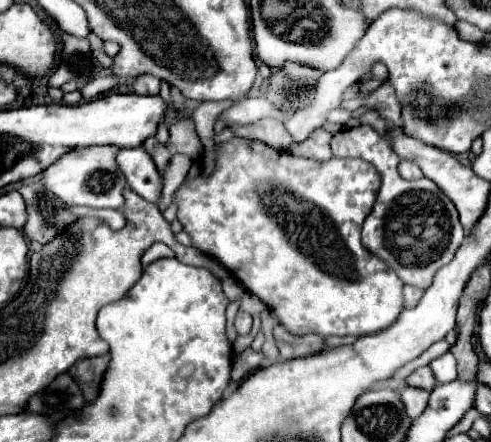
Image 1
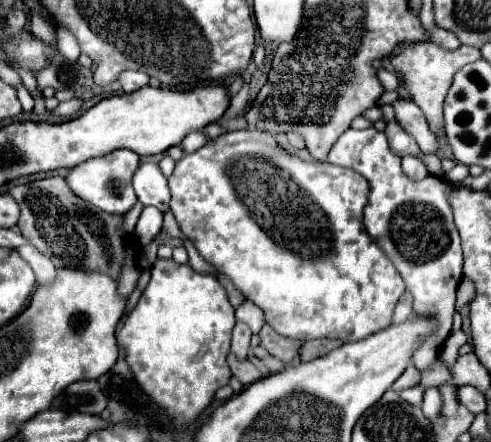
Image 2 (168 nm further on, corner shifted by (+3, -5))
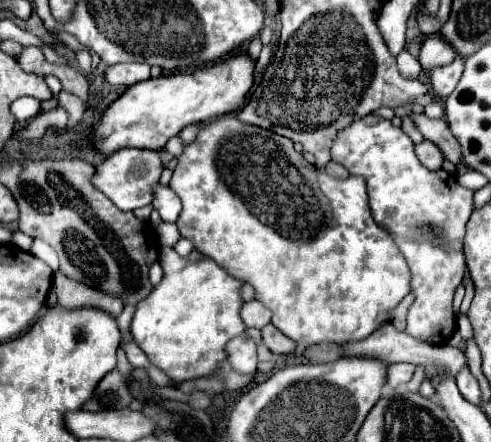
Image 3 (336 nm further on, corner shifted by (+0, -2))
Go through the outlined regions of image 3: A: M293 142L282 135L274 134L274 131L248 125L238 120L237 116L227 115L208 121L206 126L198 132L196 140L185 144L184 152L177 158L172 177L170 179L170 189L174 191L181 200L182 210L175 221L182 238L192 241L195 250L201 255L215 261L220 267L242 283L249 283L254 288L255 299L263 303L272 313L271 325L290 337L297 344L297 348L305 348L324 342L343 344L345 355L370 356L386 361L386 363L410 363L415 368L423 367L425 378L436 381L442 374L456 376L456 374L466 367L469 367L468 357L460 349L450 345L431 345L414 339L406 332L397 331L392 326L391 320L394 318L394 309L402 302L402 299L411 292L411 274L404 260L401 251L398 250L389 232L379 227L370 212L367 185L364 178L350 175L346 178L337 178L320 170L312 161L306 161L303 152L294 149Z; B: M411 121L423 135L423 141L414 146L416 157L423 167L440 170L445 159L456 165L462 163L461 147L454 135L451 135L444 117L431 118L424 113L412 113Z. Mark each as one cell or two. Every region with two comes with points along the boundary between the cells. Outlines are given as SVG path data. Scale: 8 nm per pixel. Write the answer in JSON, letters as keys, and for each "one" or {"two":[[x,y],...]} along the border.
{"A":{"two":[[390,322],[385,322],[378,326],[361,340],[343,344]]},"B":{"two":[[423,140],[430,141],[444,159]]}}

